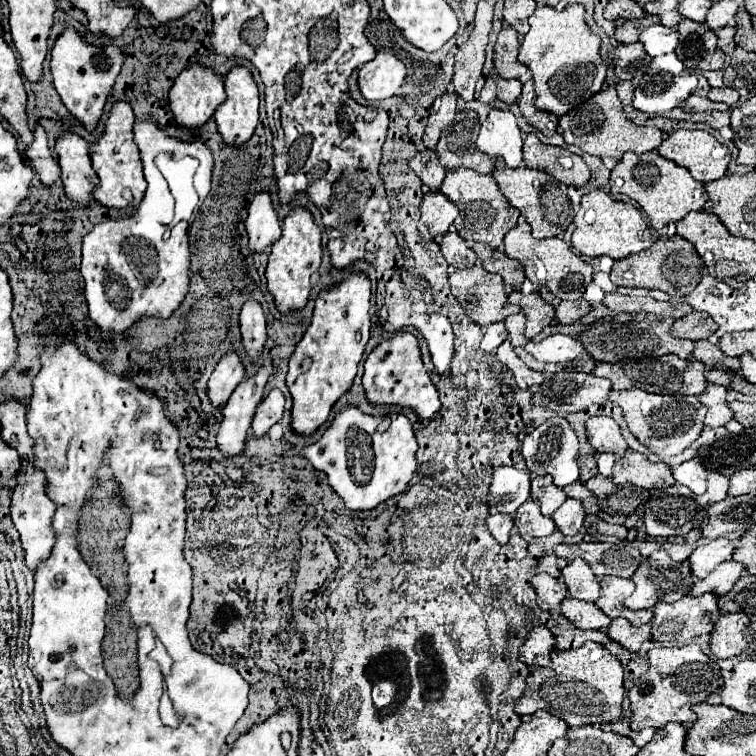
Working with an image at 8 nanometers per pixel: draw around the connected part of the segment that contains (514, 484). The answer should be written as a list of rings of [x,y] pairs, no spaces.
[[[497,467],[487,495],[487,503],[497,513],[515,513],[531,499],[531,475],[527,469]]]

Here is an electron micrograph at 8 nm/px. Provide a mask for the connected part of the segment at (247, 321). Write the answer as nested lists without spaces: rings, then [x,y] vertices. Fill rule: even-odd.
[[[247,299],[241,307],[239,321],[241,321],[243,347],[247,349],[251,359],[257,359],[261,349],[263,349],[263,343],[267,339],[267,333],[265,333],[267,323],[265,323],[263,307],[255,299]]]

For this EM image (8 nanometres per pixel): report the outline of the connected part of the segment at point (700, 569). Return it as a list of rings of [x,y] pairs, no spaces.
[[[725,537],[713,539],[713,541],[697,547],[689,557],[693,575],[697,575],[699,579],[705,579],[717,565],[721,565],[723,561],[731,561],[733,551],[735,551],[735,543]]]

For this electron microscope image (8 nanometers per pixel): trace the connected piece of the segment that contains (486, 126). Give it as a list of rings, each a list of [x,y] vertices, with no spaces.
[[[493,107],[481,123],[477,147],[489,157],[503,157],[509,167],[523,165],[523,135],[515,115],[509,109]]]

